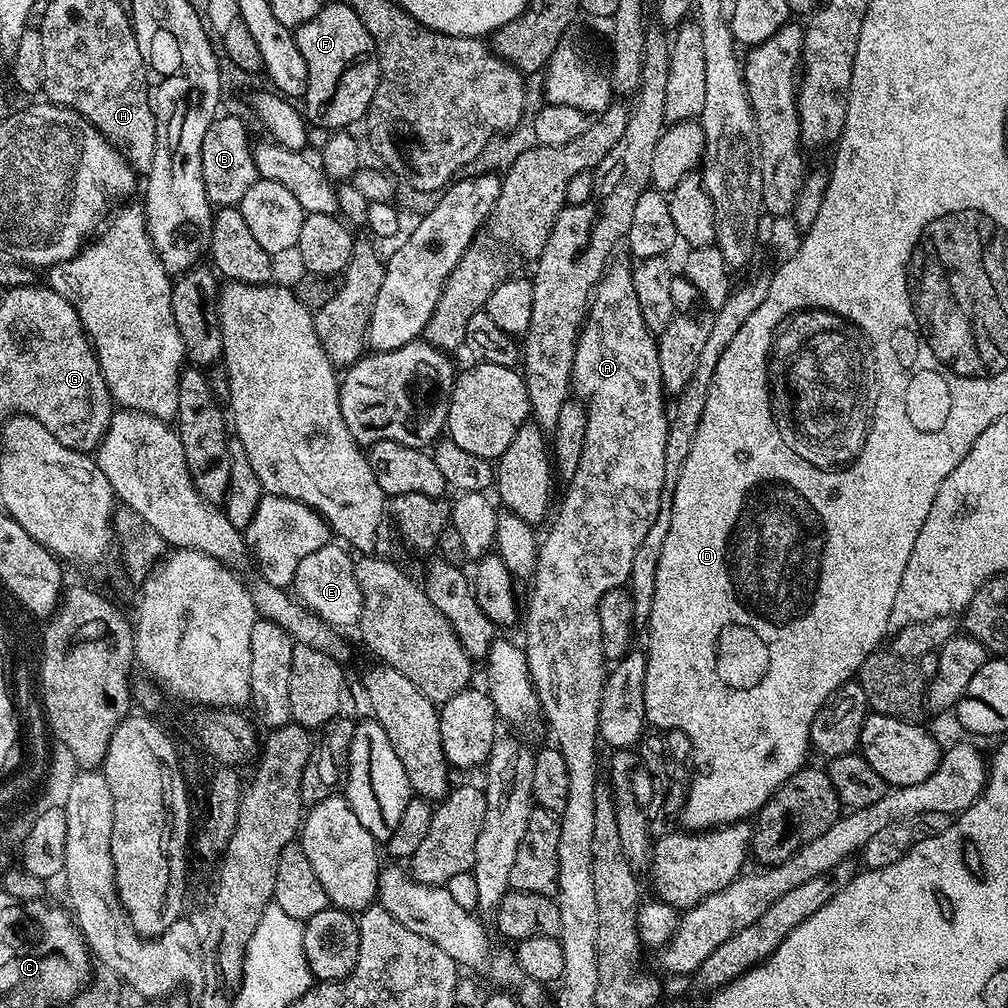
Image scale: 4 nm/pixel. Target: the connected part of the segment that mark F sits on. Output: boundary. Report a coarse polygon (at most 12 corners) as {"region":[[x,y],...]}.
{"region":[[325,3],[296,45],[313,129],[348,130],[378,90],[376,40]]}

